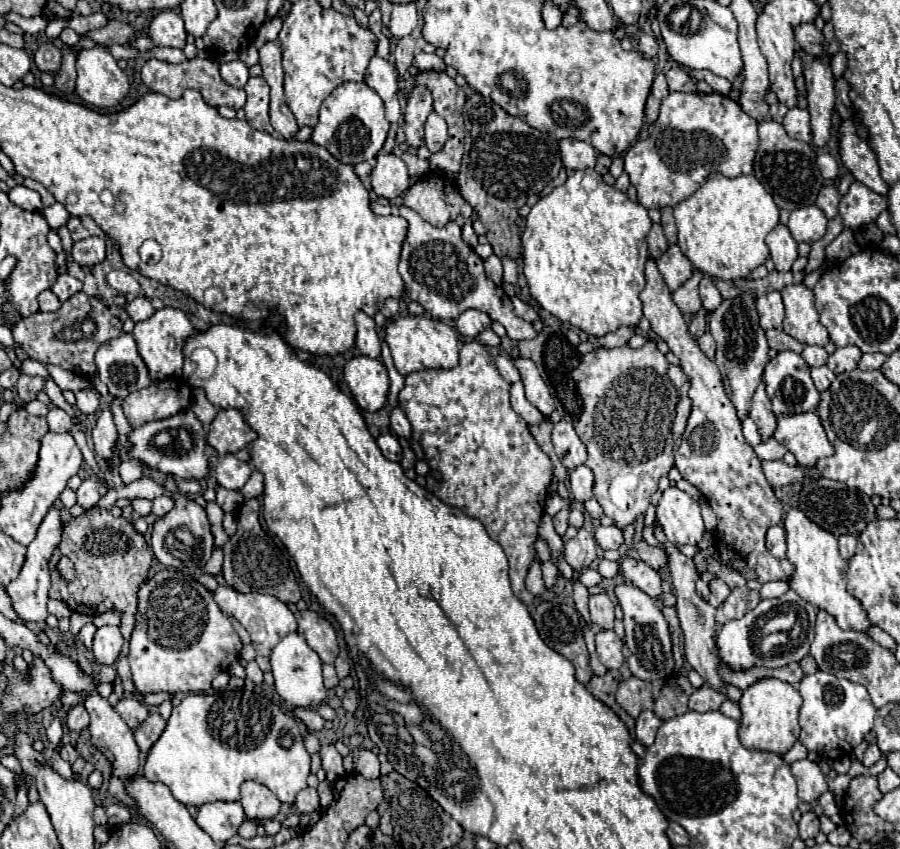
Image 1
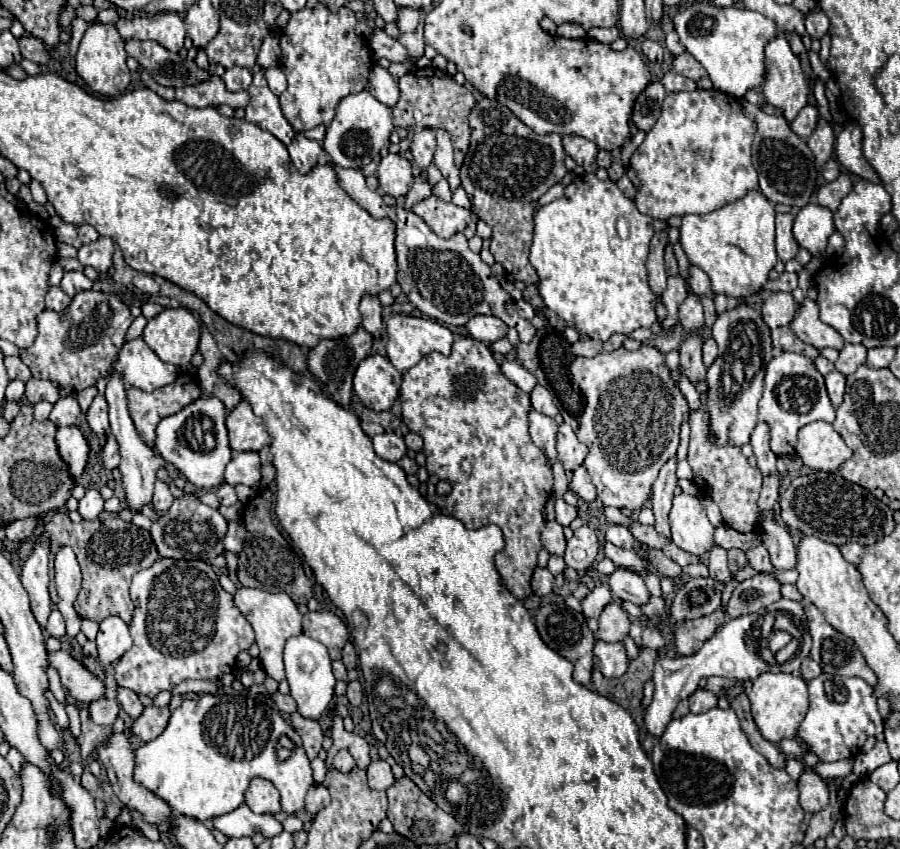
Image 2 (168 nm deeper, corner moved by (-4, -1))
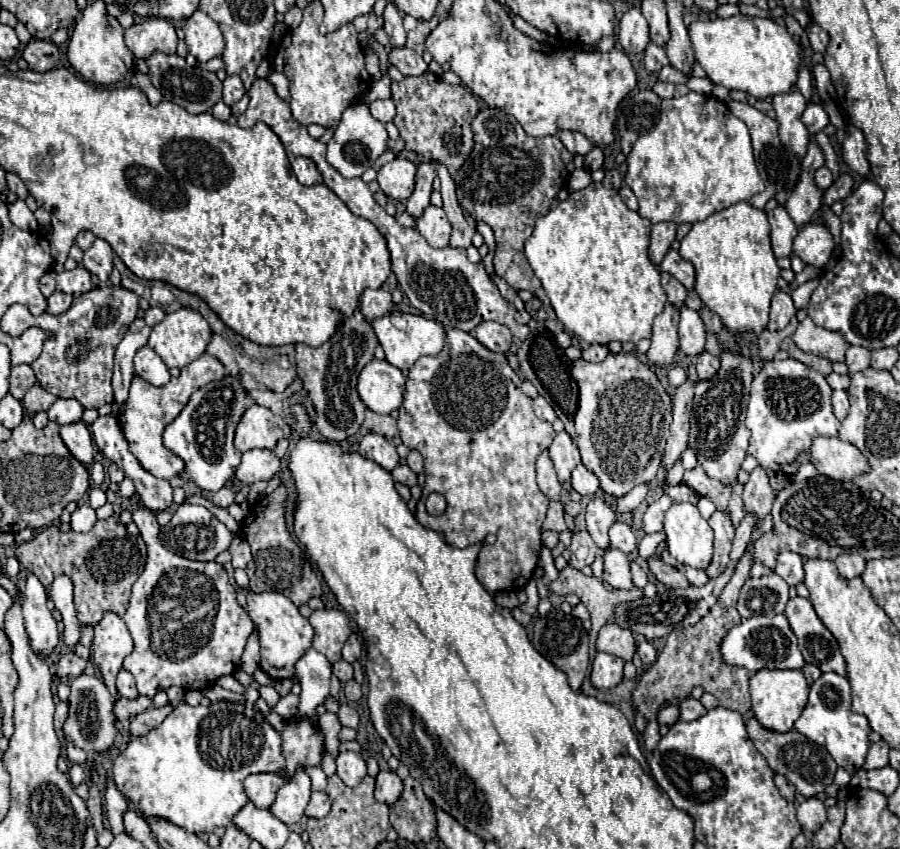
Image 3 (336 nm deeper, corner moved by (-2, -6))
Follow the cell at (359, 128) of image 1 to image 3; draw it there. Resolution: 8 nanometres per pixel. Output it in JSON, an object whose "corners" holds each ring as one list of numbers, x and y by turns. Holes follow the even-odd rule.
{"corners":[[355,103,349,109,345,109,345,113,333,133,333,139,327,143,327,161,343,177,359,177,359,175,363,175,363,171,367,171,369,167,375,165,375,161,381,153,387,151,387,139,389,139,389,135,387,135,385,123,377,121,369,113,369,107,365,103]]}

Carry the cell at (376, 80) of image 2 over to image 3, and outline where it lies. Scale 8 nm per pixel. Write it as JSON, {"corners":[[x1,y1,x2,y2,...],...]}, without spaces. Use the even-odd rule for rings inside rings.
{"corners":[[377,99,377,101,373,101,369,105,369,109,371,109,373,117,383,121,383,123,387,123,387,121,391,121,395,117,395,105,393,105,391,99]]}

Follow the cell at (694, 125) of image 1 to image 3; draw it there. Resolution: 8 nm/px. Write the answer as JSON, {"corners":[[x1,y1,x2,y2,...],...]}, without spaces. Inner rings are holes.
{"corners":[[693,91,677,99,663,99,657,127,637,139,631,153,627,155,627,165,629,169,625,175,625,183,633,189,635,197,639,199,637,213,649,219,651,223,697,223,739,201,749,201,763,189,761,177,753,161,747,125,741,119,733,117,733,113,729,113,723,101]]}

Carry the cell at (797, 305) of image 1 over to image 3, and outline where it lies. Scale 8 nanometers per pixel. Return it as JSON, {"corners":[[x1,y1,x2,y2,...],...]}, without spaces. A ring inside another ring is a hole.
{"corners":[[805,317,799,323,797,331,793,333,793,341,805,353,815,353,829,361,845,359,845,349,847,349,845,339,835,331,827,331,827,329,815,325,811,317]]}

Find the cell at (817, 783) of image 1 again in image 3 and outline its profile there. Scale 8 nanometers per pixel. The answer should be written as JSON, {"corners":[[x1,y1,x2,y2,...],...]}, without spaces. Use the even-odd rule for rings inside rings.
{"corners":[[809,797,801,805,797,805,797,819,799,819,801,827,809,829,813,833,823,825,825,813,827,813,827,807,817,797]]}

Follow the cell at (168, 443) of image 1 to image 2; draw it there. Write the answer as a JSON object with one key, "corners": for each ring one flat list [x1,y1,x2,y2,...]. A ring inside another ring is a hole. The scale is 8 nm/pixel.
{"corners":[[217,396,197,398,177,414,167,416,159,422,155,450,167,462,171,462,191,484,211,490,223,482,223,470,231,460,225,416,225,404]]}

